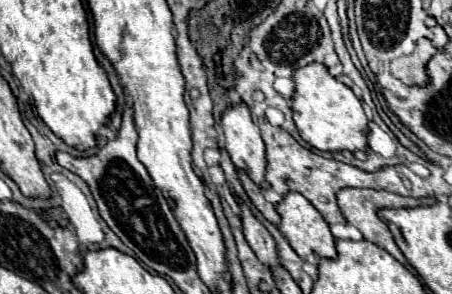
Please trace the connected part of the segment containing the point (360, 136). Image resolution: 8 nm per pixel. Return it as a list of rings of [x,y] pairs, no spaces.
[[[310,63],[294,73],[296,91],[292,97],[294,123],[300,137],[318,151],[366,151],[368,149],[368,119],[362,101],[350,87],[336,81],[320,63]]]

